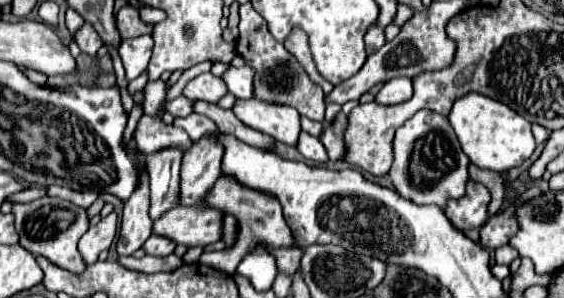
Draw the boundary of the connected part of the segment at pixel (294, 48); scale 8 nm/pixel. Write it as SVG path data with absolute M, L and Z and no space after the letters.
M295 28L289 36L287 36L287 40L285 40L285 48L301 62L301 66L307 70L307 74L311 76L311 80L315 80L321 88L323 88L323 92L325 95L328 95L331 90L333 90L333 84L331 82L327 82L321 74L319 74L319 70L315 68L315 62L313 62L313 56L311 56L311 50L309 50L309 38L307 38L307 34L301 30L301 28Z

